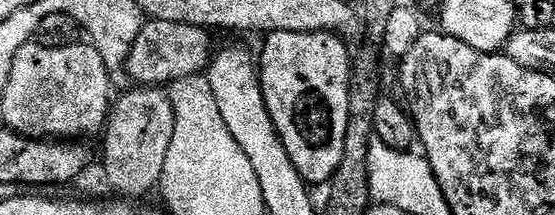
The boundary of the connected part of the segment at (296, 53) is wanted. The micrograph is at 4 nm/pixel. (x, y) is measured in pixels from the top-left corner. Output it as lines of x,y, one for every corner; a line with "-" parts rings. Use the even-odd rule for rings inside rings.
274,31
263,39
264,47
260,50
260,62
258,61
258,73
260,75
260,87
266,100
266,108
270,112
270,120
274,128
279,132
282,144
286,152
291,154
294,168
304,178
305,182
327,183
335,174
340,157
344,154
344,137
349,124
350,100
350,54
339,42
340,38
331,33
308,33
-
316,134
328,134
324,142
324,154
316,150

